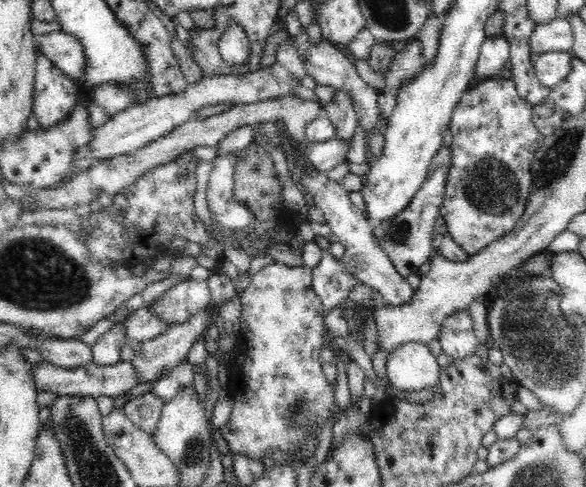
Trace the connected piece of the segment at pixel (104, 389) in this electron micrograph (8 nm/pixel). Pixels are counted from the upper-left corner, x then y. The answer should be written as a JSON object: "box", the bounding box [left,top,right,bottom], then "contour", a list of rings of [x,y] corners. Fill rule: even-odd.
{"box":[31,361,139,398],"contour":[[[49,361],[40,364],[34,364],[33,376],[31,379],[35,381],[35,387],[40,391],[54,392],[58,395],[67,396],[111,396],[111,398],[123,397],[127,390],[139,386],[139,375],[135,371],[135,367],[128,361],[119,361],[113,366],[99,366],[91,362],[79,368],[61,368],[55,366]]]}

